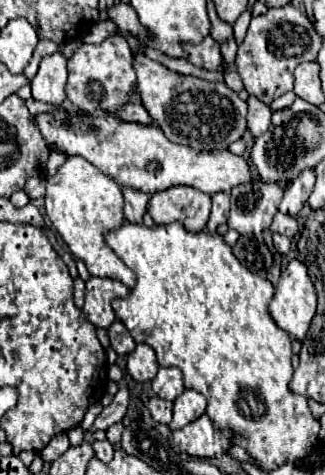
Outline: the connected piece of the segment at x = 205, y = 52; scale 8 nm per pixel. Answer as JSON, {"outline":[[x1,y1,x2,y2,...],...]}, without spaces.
{"outline":[[205,37,201,43,197,45,189,45,189,43,181,43,181,47,187,51,187,61,197,65,197,67,205,67,209,71,219,71,223,69,221,63,221,53,219,53,219,43,211,37]]}

